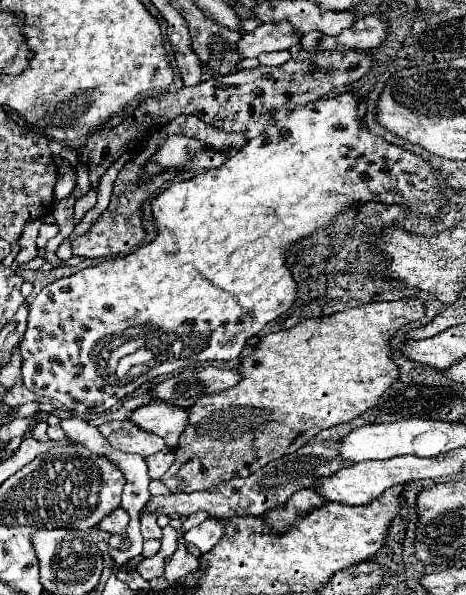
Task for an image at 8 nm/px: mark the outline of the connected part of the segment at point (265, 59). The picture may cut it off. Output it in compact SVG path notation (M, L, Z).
M280 50L276 54L260 54L258 60L264 66L280 66L280 64L284 64L288 60L288 50Z

